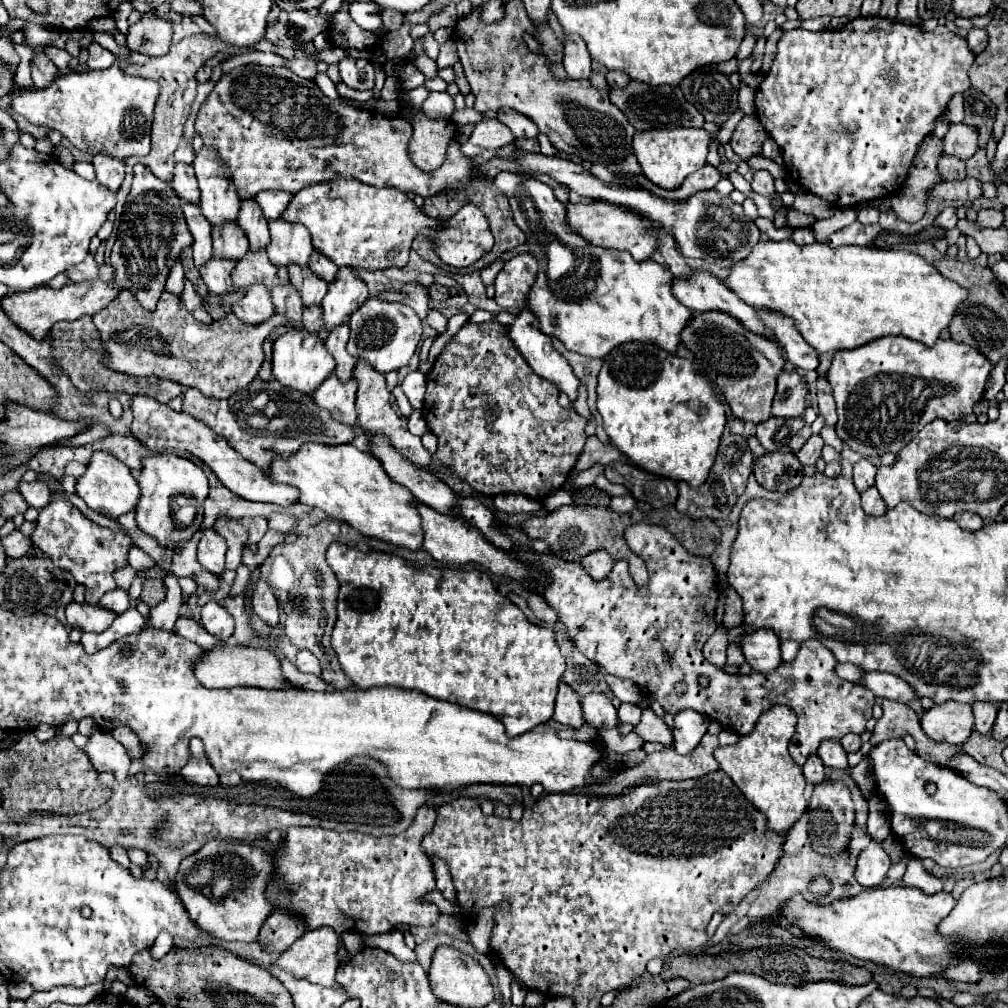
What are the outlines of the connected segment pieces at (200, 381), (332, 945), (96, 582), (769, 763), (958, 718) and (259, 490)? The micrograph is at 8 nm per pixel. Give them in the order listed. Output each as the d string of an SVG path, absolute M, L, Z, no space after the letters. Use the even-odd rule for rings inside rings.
M122 290L118 298L96 312L92 320L106 352L106 358L102 360L106 368L130 376L176 380L186 388L198 388L210 398L228 398L248 386L264 362L262 344L266 336L276 326L292 324L286 316L274 314L272 318L250 326L230 312L222 320L214 320L206 326L186 310L180 296L162 292L156 310L148 312L128 290Z
M324 926L308 930L274 964L280 964L280 968L284 968L286 972L292 972L294 976L306 978L314 984L340 988L334 982L334 974L340 968L338 948L338 934L332 928Z
M52 500L46 508L40 510L32 542L52 558L52 562L68 570L76 584L86 588L86 604L96 606L100 596L114 590L116 582L112 574L128 566L128 550L134 546L132 538L110 528L102 528L72 506L68 500Z
M772 706L760 716L754 730L732 746L718 746L714 758L720 768L734 780L742 794L768 816L768 830L788 832L792 824L806 812L804 774L788 754L788 742L796 730L796 714L788 706Z
M913 700L908 706L922 714L922 728L932 740L962 746L974 730L972 706L968 704L948 700L930 710L922 710L920 700Z
M134 396L132 398L132 410L134 410L134 422L132 422L132 434L152 452L166 452L166 450L186 450L198 456L204 464L212 468L212 472L218 476L218 480L232 490L234 494L242 496L244 500L252 502L272 502L278 506L292 506L298 502L300 492L286 484L276 484L260 468L256 468L252 462L242 458L226 438L218 436L212 428L202 424L200 420L188 416L186 412L174 412L170 406L160 404L158 400L152 400L150 396Z

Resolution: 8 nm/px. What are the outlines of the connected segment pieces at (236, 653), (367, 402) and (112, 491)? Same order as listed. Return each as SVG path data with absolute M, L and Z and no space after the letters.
M222 642L212 650L204 650L202 658L196 660L194 676L206 688L232 688L232 686L254 686L254 688L288 688L286 678L282 676L278 658L266 648L252 646L228 646Z
M358 358L356 368L354 368L354 378L358 380L358 396L356 396L356 412L358 412L358 424L366 430L366 432L374 432L374 434L388 434L390 442L394 448L398 448L408 460L412 460L416 466L420 468L428 468L432 462L430 452L422 446L420 436L412 436L406 428L408 420L400 414L398 404L394 394L386 388L386 378L384 374L376 372L372 368L372 364L368 364L368 360Z
M94 452L90 462L86 464L86 472L76 482L76 494L98 514L104 514L108 518L118 518L130 510L134 510L136 500L140 498L140 488L136 484L136 478L132 472L116 460L108 452Z

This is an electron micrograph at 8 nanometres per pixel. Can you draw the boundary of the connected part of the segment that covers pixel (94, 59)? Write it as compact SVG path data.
M96 42L88 48L88 52L90 52L90 58L86 62L88 70L106 70L114 62L114 56L108 50L104 50L100 44L96 44Z

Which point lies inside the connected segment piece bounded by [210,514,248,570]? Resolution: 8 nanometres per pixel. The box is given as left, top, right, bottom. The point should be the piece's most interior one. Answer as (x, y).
(236, 535)

